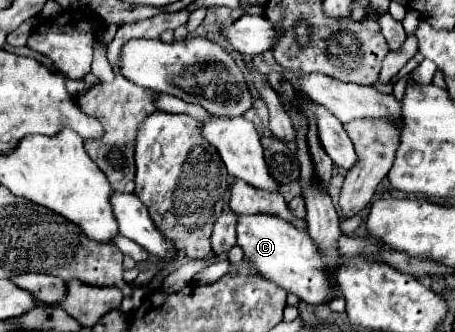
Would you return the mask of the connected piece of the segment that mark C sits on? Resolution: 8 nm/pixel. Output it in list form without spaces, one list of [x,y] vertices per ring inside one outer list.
[[[266,212],[238,216],[236,232],[236,244],[244,250],[244,260],[256,268],[256,274],[262,280],[270,280],[272,284],[282,286],[288,294],[296,294],[308,304],[326,304],[338,296],[334,284],[326,278],[324,258],[318,254],[316,246],[304,230],[294,228],[294,224],[282,220],[280,216],[270,216]]]

